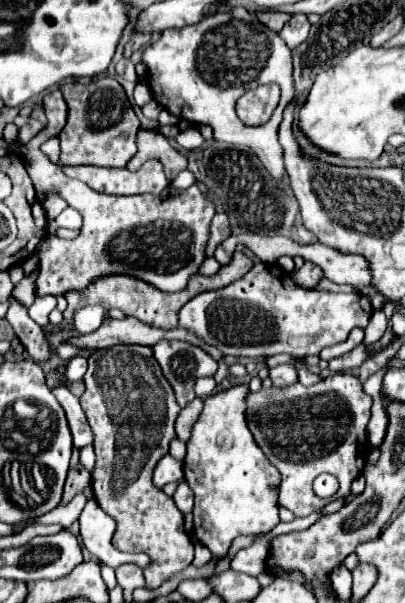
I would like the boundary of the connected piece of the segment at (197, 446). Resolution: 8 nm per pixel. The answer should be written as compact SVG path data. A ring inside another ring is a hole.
M239 385L205 397L205 407L191 429L187 455L183 459L185 481L195 493L193 533L213 555L221 557L227 555L235 537L247 533L267 533L279 523L277 489L281 477L247 429L247 391L247 385Z

